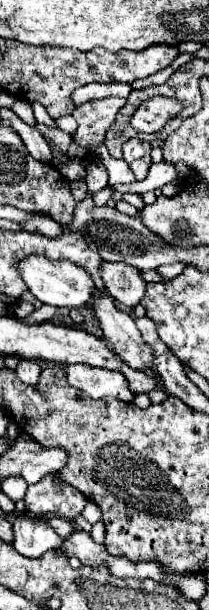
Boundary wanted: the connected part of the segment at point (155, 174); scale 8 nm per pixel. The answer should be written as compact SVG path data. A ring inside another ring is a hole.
M159 162L159 164L151 164L149 168L149 176L141 182L133 182L133 184L115 184L113 188L121 194L127 194L127 192L135 192L135 194L143 194L143 192L151 192L155 188L161 188L165 186L167 182L175 180L177 178L177 172L175 172L175 166L169 164L169 162Z

